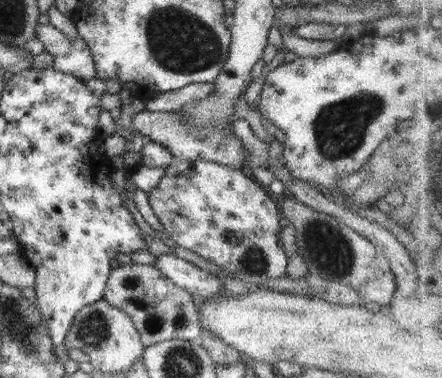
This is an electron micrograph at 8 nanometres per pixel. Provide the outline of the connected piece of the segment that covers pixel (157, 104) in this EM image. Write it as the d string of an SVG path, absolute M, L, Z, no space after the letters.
M189 84L175 91L156 94L148 98L145 110L148 112L172 112L181 110L184 106L191 104L192 101L206 98L214 91L214 84Z

